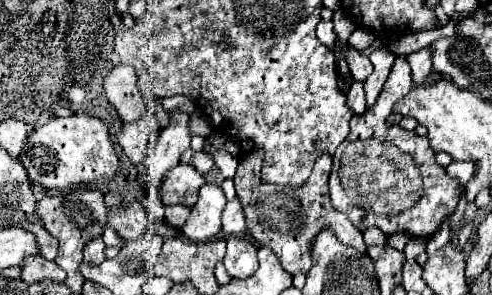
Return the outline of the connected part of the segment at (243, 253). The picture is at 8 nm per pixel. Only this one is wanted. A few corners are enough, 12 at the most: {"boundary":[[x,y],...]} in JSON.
{"boundary":[[227,239],[223,265],[233,279],[257,269],[257,247],[249,239]]}

